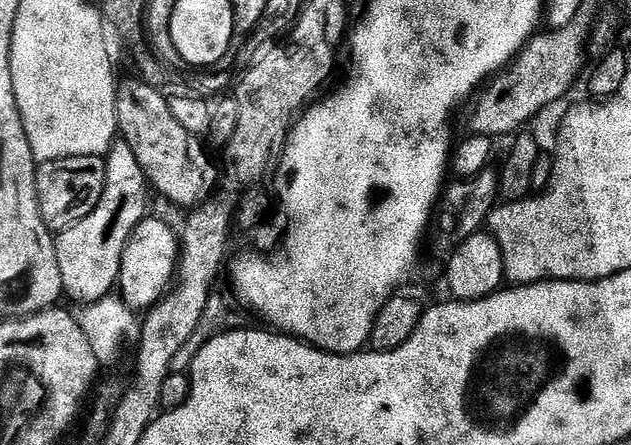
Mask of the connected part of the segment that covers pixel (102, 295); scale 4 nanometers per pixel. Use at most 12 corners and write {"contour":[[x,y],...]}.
{"contour":[[123,139],[99,207],[55,237],[61,287],[86,307],[118,288],[151,189]]}

